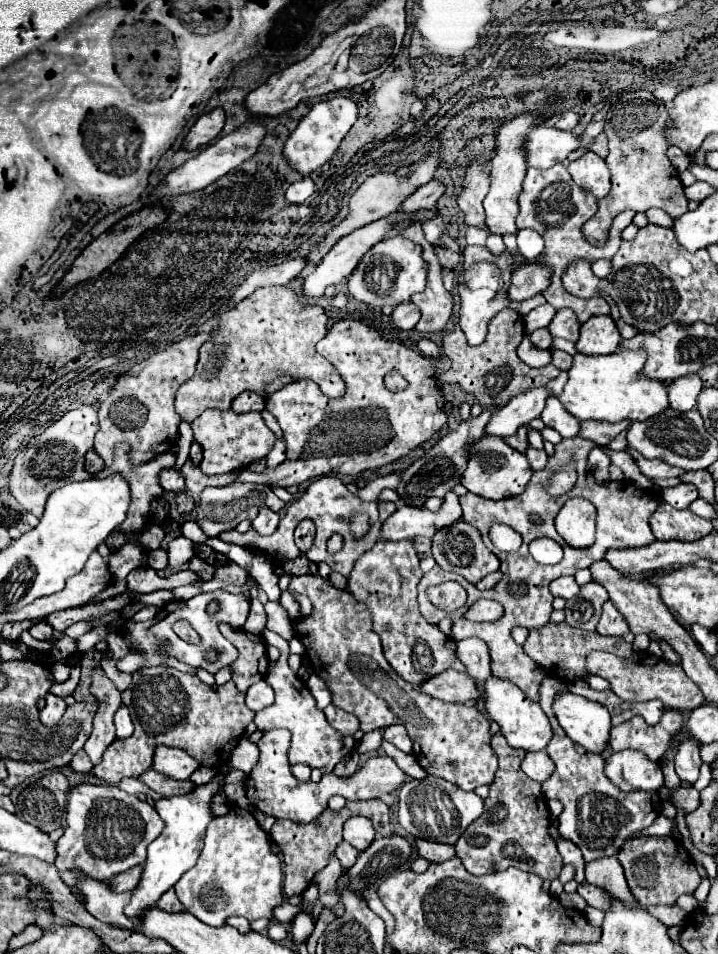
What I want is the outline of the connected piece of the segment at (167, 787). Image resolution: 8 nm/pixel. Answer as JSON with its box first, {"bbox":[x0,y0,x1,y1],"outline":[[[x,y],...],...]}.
{"bbox":[139,768,193,796],"outline":[[[153,768],[145,770],[145,772],[139,776],[139,780],[141,780],[147,788],[151,788],[153,792],[157,792],[157,794],[161,794],[161,796],[187,794],[187,792],[191,792],[191,786],[193,786],[193,782],[189,782],[189,780],[173,780],[173,778],[169,778],[169,776],[163,776],[163,774],[155,772]]]}

